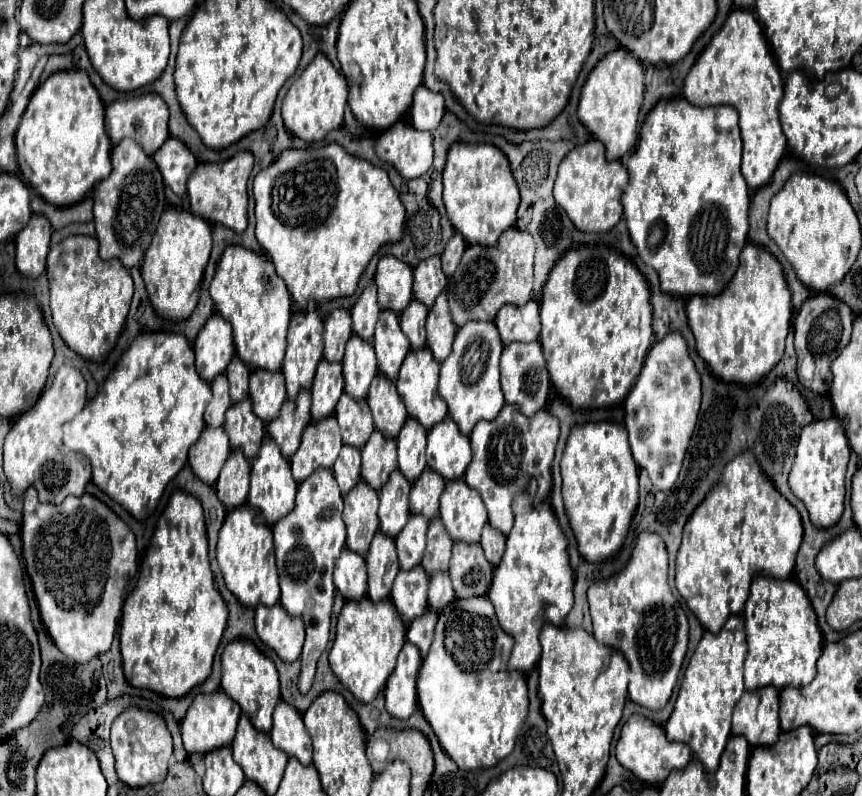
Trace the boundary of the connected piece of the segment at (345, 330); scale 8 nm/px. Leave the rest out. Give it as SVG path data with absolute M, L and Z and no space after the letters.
M335 309L325 319L325 359L341 361L345 353L345 343L353 335L351 313L347 309Z

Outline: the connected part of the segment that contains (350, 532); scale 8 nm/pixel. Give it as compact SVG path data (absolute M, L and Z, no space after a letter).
M359 481L345 495L345 511L343 521L347 527L347 547L359 555L367 555L371 537L379 529L379 495L371 485Z

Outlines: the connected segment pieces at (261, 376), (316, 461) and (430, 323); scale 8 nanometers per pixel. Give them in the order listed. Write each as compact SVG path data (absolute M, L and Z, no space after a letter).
M255 369L251 373L251 383L249 383L249 397L253 401L255 415L269 423L273 421L279 411L283 401L287 399L285 393L285 381L281 371L267 371L267 369Z
M335 417L311 421L303 431L303 441L297 453L289 459L297 483L305 481L315 469L331 467L341 449L341 433Z
M443 291L437 297L435 305L429 309L429 317L427 317L427 347L433 351L439 363L451 353L455 333L457 333L457 327L451 319L447 293Z

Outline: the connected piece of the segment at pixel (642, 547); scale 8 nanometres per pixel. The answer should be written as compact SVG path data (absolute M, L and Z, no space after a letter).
M641 531L633 547L633 559L623 571L595 581L587 591L593 637L619 649L629 667L629 697L647 709L663 709L677 683L685 653L689 623L679 601L667 585L667 549L657 533Z

